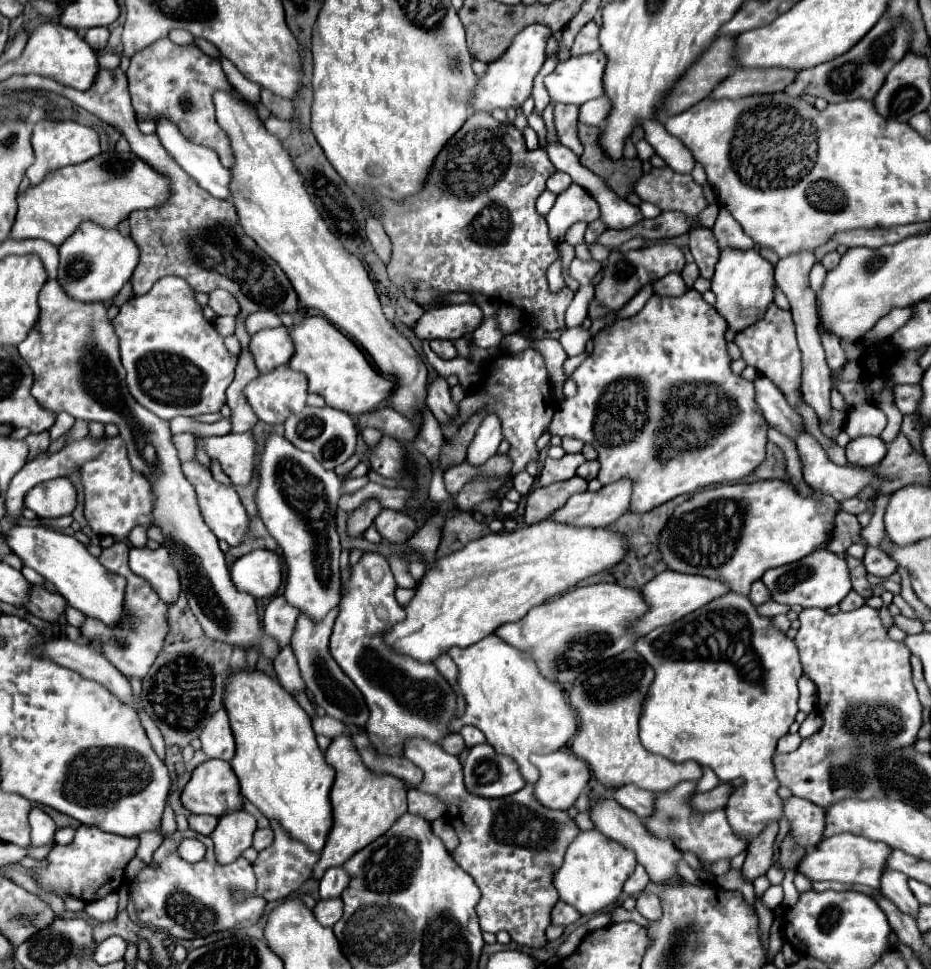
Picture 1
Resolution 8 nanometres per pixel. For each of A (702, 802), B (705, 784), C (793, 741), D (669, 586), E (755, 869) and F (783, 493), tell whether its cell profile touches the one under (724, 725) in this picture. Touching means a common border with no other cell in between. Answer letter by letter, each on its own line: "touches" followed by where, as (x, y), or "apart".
A: touches (727, 797)
B: touches (713, 772)
C: touches (778, 740)
D: touches (685, 615)
E: touches (763, 831)
F: touches (739, 593)

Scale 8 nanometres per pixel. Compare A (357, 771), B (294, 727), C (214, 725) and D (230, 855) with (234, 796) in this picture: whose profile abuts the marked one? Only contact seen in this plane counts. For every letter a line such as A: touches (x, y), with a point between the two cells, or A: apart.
A: apart
B: touches (237, 780)
C: touches (220, 759)
D: touches (230, 813)

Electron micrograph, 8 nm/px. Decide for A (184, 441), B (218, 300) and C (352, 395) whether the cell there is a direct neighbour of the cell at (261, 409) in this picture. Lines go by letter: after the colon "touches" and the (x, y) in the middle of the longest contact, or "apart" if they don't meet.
A: apart
B: apart
C: touches (302, 373)

